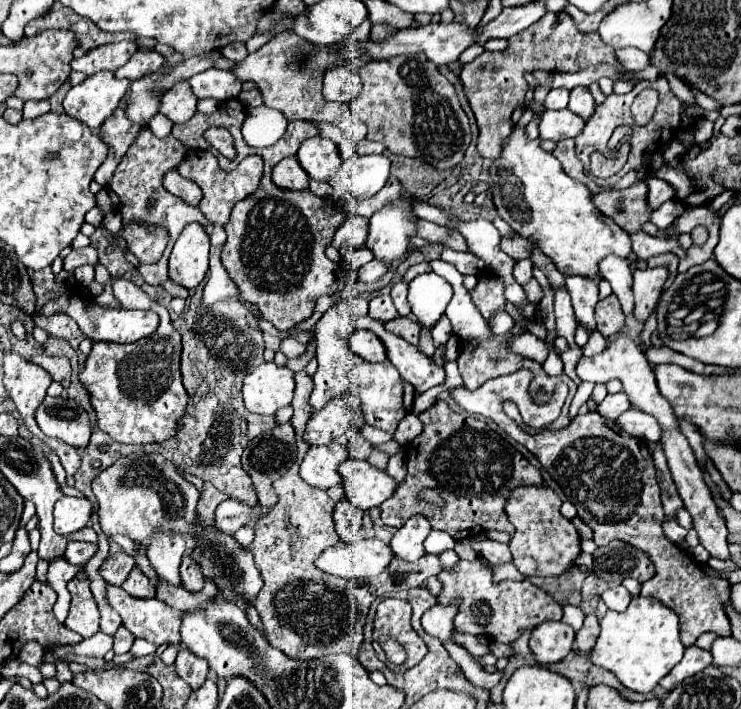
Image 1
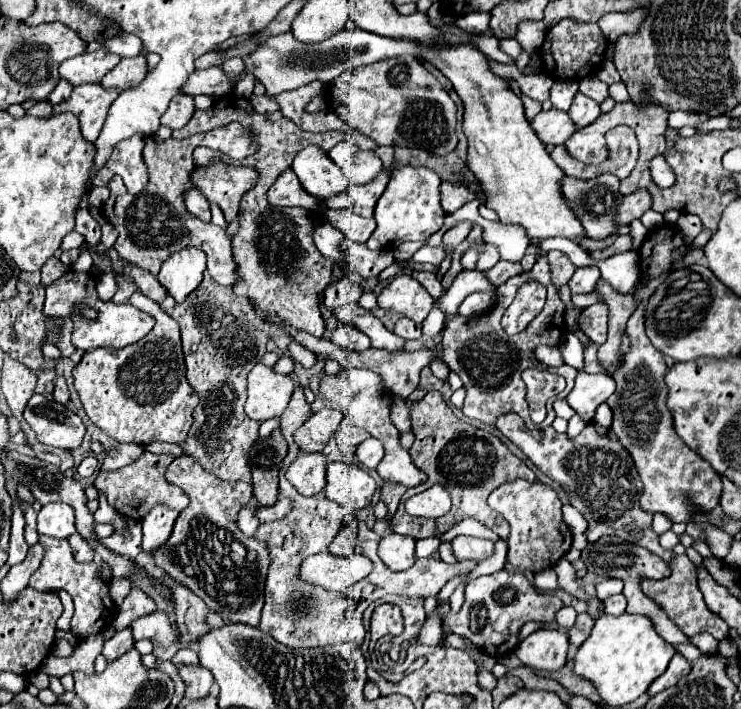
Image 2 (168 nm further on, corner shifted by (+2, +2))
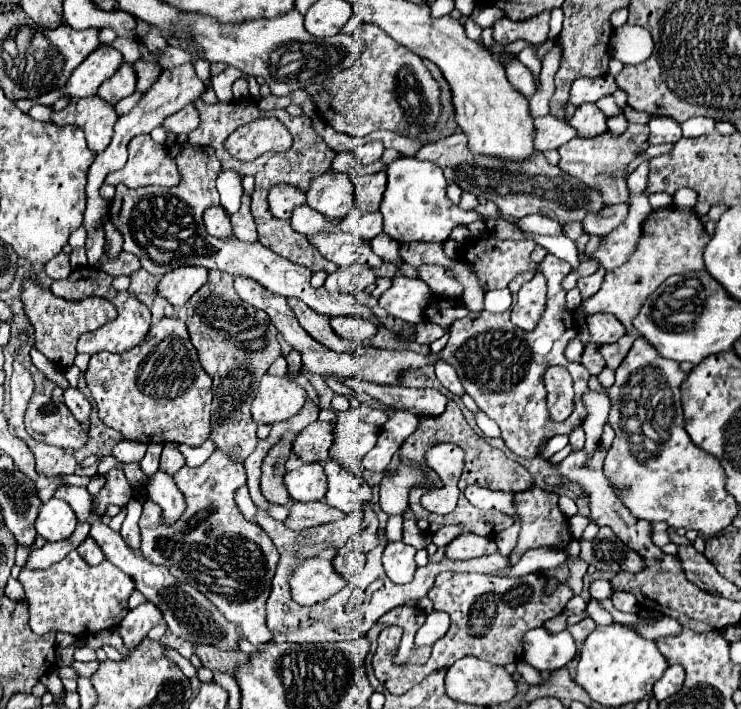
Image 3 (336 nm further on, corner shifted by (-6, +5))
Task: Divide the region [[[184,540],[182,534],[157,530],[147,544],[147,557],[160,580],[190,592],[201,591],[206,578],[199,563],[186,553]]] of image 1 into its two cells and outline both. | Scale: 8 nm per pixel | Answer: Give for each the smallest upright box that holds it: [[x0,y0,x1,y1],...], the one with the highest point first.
[[147,530,186,588],[180,553,204,592]]

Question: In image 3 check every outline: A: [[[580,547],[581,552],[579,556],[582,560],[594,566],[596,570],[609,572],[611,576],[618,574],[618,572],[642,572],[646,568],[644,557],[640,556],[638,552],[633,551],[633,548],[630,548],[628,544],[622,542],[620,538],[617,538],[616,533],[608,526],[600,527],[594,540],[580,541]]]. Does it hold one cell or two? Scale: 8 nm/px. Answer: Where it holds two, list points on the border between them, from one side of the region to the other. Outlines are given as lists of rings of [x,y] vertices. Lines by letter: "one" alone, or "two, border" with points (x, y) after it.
A: one

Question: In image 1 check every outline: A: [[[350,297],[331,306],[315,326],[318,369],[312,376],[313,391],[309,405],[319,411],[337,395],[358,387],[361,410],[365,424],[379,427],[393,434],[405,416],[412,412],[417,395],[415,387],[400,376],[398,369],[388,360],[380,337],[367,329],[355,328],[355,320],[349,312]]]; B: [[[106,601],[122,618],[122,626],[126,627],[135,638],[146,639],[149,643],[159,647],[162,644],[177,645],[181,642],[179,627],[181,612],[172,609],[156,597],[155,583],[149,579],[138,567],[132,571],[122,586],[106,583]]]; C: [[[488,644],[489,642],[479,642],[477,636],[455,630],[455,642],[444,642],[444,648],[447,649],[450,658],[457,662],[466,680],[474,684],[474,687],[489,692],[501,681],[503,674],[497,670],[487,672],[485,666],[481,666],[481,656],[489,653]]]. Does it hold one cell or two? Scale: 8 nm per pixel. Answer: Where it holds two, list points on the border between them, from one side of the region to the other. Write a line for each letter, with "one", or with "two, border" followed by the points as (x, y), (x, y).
A: two, border (355, 328), (347, 342), (349, 348), (364, 360), (372, 363), (382, 363), (387, 360)
B: two, border (121, 588), (133, 596), (155, 596)
C: two, border (454, 642), (461, 644), (479, 662)

